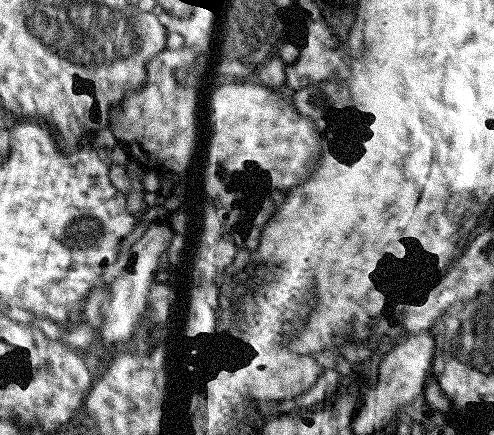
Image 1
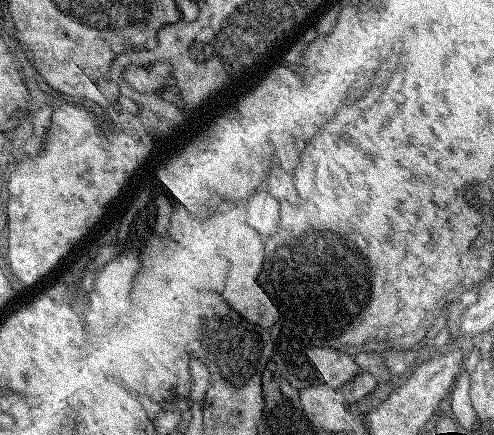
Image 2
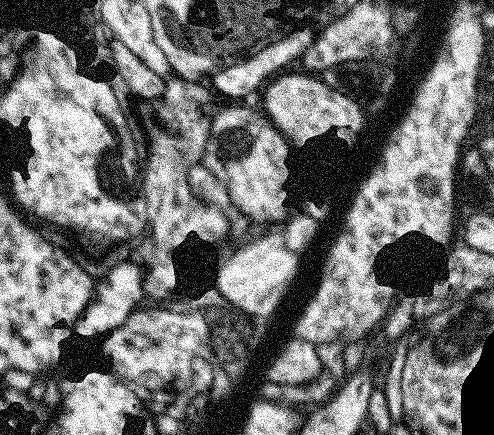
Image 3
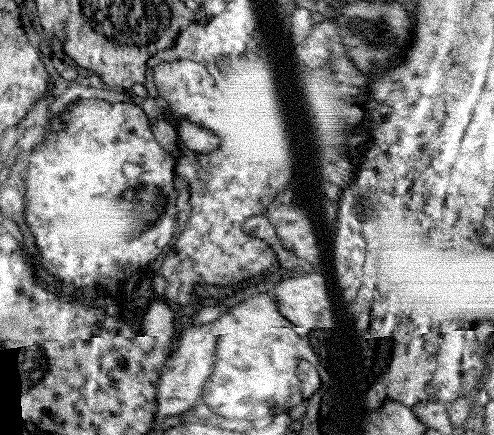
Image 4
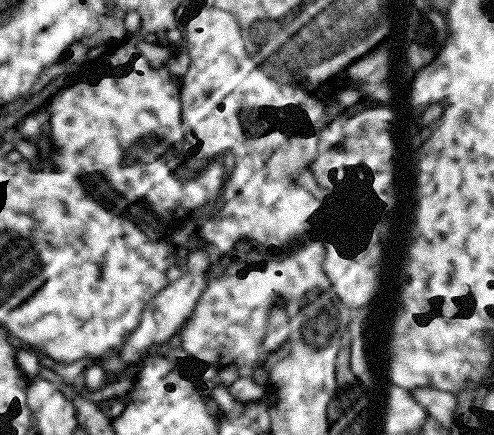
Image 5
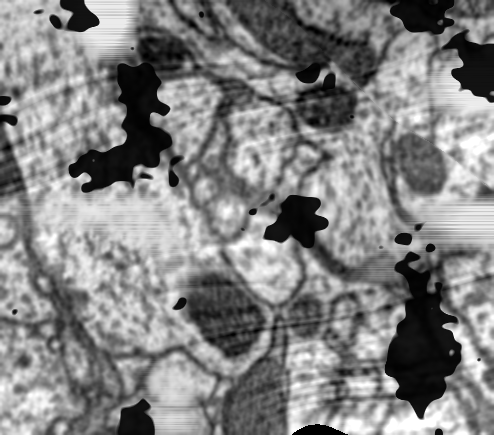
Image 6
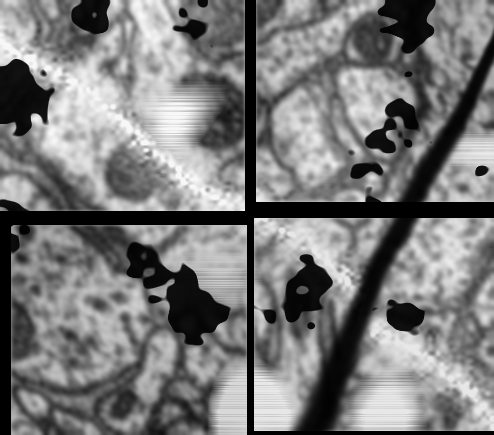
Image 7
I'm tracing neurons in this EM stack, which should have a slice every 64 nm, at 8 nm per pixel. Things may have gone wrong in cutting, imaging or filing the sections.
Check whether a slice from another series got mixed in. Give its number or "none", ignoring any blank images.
none

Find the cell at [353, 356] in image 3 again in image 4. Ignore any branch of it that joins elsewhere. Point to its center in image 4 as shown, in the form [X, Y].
[459, 410]

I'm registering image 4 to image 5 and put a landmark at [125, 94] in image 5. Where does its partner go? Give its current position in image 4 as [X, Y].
[102, 147]

